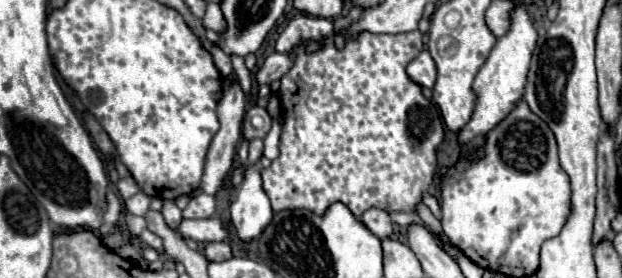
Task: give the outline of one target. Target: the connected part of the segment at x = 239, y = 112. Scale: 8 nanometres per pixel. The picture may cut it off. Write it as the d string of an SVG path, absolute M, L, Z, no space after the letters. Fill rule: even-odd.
M235 78L235 82L231 84L229 90L225 90L221 102L217 104L217 118L219 118L219 132L213 136L209 152L207 152L207 160L205 160L205 174L203 174L203 192L209 196L215 196L225 182L229 180L229 174L233 170L233 160L235 160L235 150L239 140L243 138L241 134L241 124L243 124L243 116L245 116L245 96L243 90Z

